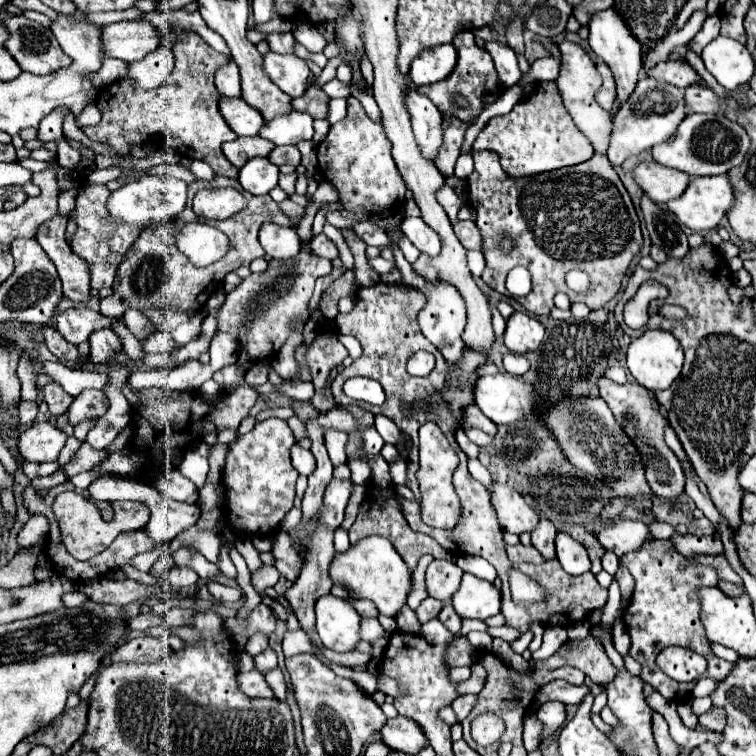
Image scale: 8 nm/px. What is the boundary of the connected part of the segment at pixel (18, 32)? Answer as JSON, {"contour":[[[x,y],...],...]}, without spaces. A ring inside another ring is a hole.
{"contour":[[[23,16],[5,18],[3,24],[7,24],[9,30],[5,48],[17,60],[23,72],[53,74],[71,64],[71,60],[63,56],[63,50],[51,28],[45,28],[39,22]]]}

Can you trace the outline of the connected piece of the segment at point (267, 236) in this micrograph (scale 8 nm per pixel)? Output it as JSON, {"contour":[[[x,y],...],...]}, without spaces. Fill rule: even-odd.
{"contour":[[[263,224],[259,232],[261,246],[265,248],[269,258],[289,260],[299,254],[301,242],[295,228],[281,228],[277,224]]]}

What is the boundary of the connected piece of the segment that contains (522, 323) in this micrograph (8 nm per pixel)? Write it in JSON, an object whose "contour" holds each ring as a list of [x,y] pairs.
{"contour":[[[515,312],[507,320],[507,330],[503,338],[505,338],[505,346],[511,352],[525,354],[539,348],[539,344],[543,342],[543,336],[545,336],[545,328],[535,316]]]}

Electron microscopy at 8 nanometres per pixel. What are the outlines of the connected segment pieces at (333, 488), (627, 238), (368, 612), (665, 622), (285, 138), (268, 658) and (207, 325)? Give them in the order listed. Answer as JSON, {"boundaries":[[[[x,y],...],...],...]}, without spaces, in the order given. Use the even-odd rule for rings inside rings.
{"boundaries":[[[[333,478],[331,484],[325,490],[325,502],[321,508],[321,518],[315,520],[317,526],[331,526],[337,528],[343,522],[343,512],[347,506],[347,500],[353,492],[353,480],[339,480]]],[[[473,150],[475,170],[467,178],[469,206],[477,214],[477,228],[483,238],[487,268],[483,282],[503,296],[509,296],[505,278],[511,268],[525,266],[531,274],[531,292],[517,298],[527,312],[547,316],[557,292],[569,292],[565,274],[579,262],[591,280],[589,308],[601,308],[621,288],[621,280],[643,244],[639,218],[633,202],[621,184],[617,172],[605,156],[595,154],[583,164],[543,172],[537,178],[511,178],[499,164],[499,154],[491,150]],[[509,234],[515,240],[515,258],[505,258],[501,238]]],[[[351,600],[351,604],[355,606],[355,610],[361,616],[377,616],[379,610],[375,610],[375,604],[371,604],[371,600]]],[[[655,540],[651,544],[645,544],[639,552],[629,552],[621,558],[621,564],[635,578],[635,592],[629,606],[623,612],[623,622],[631,636],[629,654],[643,666],[641,680],[651,684],[663,698],[677,702],[687,694],[691,694],[695,682],[683,684],[659,670],[655,658],[663,648],[671,644],[681,644],[683,648],[689,648],[705,656],[707,658],[705,678],[713,678],[713,680],[725,680],[729,672],[735,668],[735,662],[721,660],[711,652],[709,642],[705,640],[705,632],[703,632],[705,628],[699,618],[701,612],[699,590],[705,586],[717,586],[721,582],[717,570],[713,566],[701,564],[695,558],[687,558],[681,552],[677,552],[677,548],[669,548],[669,546],[671,546],[669,540]]],[[[291,112],[265,124],[259,136],[271,140],[276,146],[297,145],[301,140],[313,138],[313,118],[307,112]]],[[[267,648],[267,650],[263,650],[261,654],[257,654],[255,656],[255,668],[259,670],[259,672],[267,672],[267,670],[271,670],[271,668],[275,668],[277,666],[277,654],[275,654],[275,650],[273,648]]],[[[220,308],[213,310],[208,314],[208,316],[205,318],[202,324],[201,332],[203,334],[206,334],[206,336],[209,338],[209,341],[212,340],[214,334],[217,331],[217,323],[216,323],[216,316],[217,312],[220,310]]]]}

